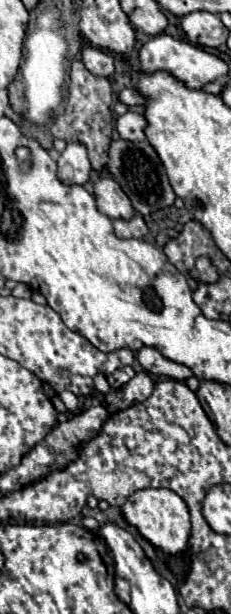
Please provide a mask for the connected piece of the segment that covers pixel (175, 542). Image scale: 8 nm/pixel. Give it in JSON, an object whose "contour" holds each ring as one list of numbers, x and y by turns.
{"contour":[[157,488,157,490,139,490,131,494,125,504,121,506,123,518,139,530,139,534,149,540,157,550,165,554,179,554,187,548,187,538,191,532,191,522,189,522,189,510,187,504,183,502,181,496,167,488]]}

